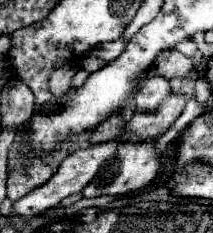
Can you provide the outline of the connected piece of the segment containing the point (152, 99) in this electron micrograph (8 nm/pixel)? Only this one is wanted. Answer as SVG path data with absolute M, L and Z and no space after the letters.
M161 76L147 78L145 84L141 84L141 96L137 96L137 100L135 100L137 110L143 110L143 112L155 110L171 94L173 94L173 90L169 86L169 80L161 78Z

